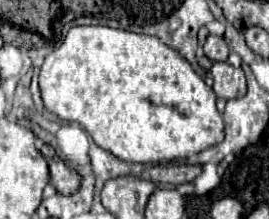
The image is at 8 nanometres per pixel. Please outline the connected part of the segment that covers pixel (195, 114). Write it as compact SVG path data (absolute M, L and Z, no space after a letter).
M74 26L68 30L64 42L46 56L42 68L40 68L40 92L42 92L42 100L44 106L56 114L60 120L68 120L68 122L78 122L90 136L92 140L112 152L114 156L118 156L120 160L126 162L142 162L142 164L158 164L158 162L170 162L170 160L182 160L188 156L194 156L214 144L218 144L224 138L224 122L222 116L216 110L216 94L214 90L192 70L190 62L186 58L182 58L178 54L178 50L166 46L164 42L160 42L160 38L156 36L148 36L148 34L136 34L136 32L128 32L128 30L116 30L108 26Z

